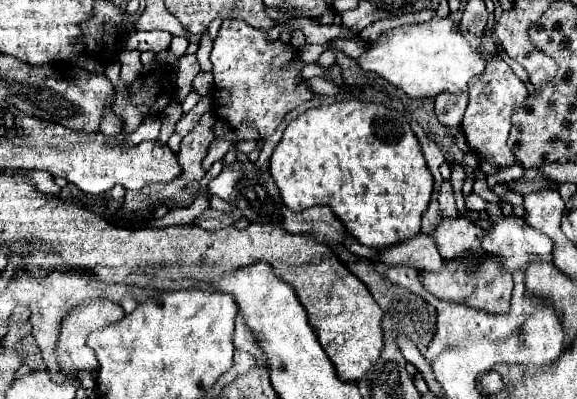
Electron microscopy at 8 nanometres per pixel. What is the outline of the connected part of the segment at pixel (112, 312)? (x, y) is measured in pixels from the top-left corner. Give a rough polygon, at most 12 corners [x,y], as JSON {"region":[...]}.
{"region":[[107,299],[75,307],[61,323],[55,357],[63,371],[95,371],[87,335],[123,317]]}

